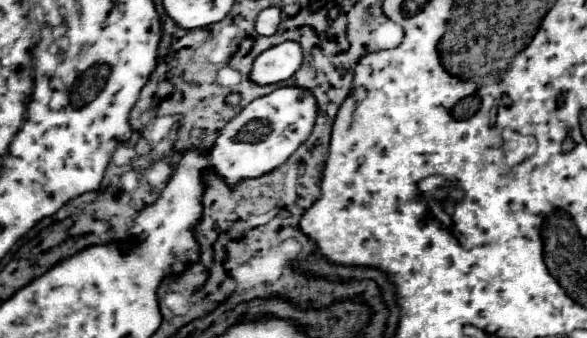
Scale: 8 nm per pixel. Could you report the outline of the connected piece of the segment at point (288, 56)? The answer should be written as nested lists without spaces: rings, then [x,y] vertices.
[[[282,42],[274,48],[262,52],[248,74],[254,84],[278,84],[288,80],[302,64],[302,48],[296,42]]]

